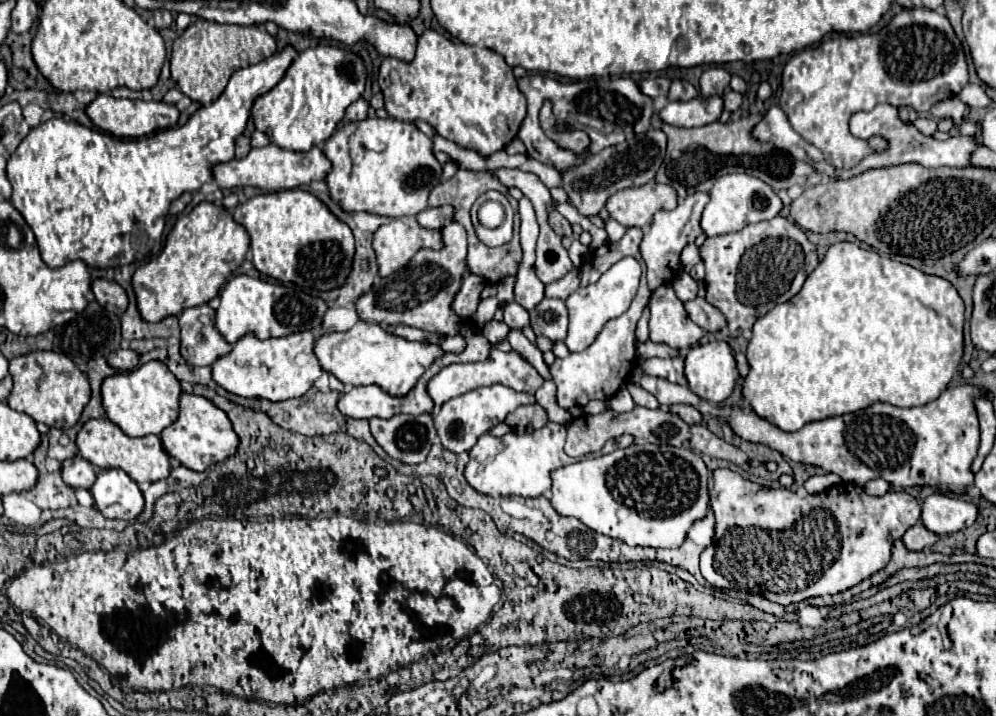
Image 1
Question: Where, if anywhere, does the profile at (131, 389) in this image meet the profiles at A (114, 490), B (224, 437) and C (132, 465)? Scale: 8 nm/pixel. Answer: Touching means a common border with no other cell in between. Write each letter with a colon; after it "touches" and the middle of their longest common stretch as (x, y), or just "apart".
A: apart
B: touches (177, 415)
C: touches (125, 433)

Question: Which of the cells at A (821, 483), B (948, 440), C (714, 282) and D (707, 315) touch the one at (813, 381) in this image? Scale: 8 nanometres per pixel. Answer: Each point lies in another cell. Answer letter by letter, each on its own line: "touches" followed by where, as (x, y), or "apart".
A: apart
B: touches (843, 414)
C: touches (786, 300)
D: apart

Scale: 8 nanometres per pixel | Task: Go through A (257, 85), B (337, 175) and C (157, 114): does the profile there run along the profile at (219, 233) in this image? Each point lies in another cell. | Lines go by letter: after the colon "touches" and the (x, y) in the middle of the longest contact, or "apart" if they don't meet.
A: touches (157, 255)
B: apart
C: apart

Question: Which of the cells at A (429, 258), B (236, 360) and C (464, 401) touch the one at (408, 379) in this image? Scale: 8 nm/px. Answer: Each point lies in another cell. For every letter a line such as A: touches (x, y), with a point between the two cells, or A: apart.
A: touches (371, 322)
B: touches (316, 356)
C: apart

